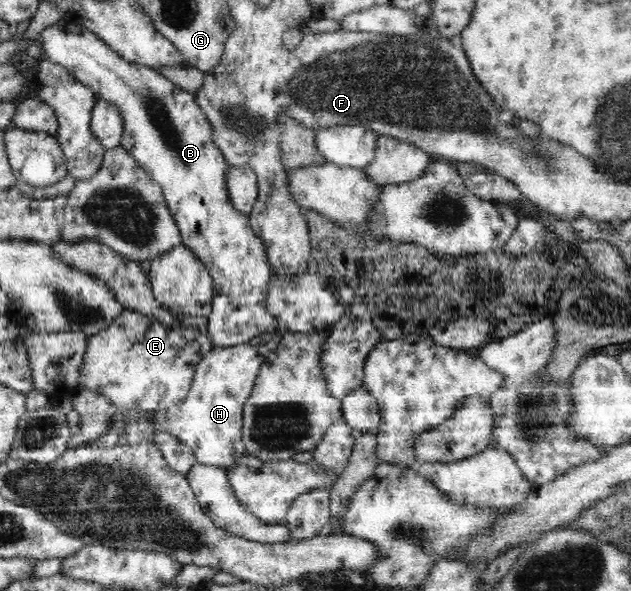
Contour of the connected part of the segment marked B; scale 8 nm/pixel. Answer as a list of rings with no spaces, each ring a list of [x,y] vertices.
[[[60,20],[45,28],[38,38],[45,59],[65,67],[81,84],[92,88],[97,99],[116,104],[124,120],[122,147],[131,153],[145,172],[161,185],[169,210],[179,227],[182,242],[205,264],[213,281],[212,309],[208,316],[207,336],[214,349],[249,343],[252,339],[275,333],[277,319],[266,307],[272,273],[263,241],[251,228],[250,217],[239,212],[231,202],[226,185],[226,170],[233,167],[213,143],[213,128],[198,106],[194,94],[177,90],[154,67],[135,64],[119,56],[104,40],[84,26]]]

